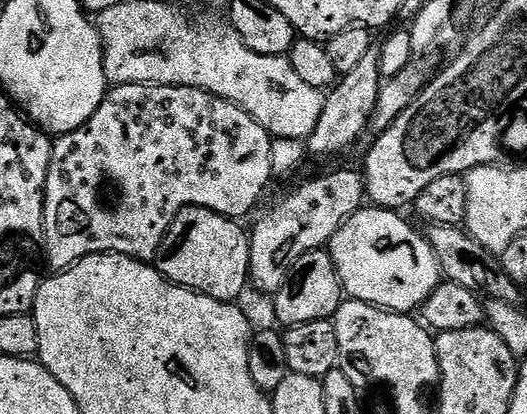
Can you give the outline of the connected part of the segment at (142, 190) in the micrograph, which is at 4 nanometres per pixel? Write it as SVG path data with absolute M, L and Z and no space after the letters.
M119 84L111 87L107 91L106 97L100 102L100 106L96 110L96 114L92 114L92 118L88 118L88 122L84 126L80 126L71 132L63 132L53 141L50 149L50 165L48 166L48 178L46 179L46 197L44 198L44 226L46 227L46 246L44 249L44 260L47 265L51 264L51 269L65 270L71 268L77 260L83 260L85 256L94 256L97 252L119 252L125 256L133 256L136 260L153 261L158 254L158 247L164 237L166 231L172 226L172 222L180 214L180 210L185 208L207 208L221 216L228 216L231 220L241 221L242 216L246 216L258 204L258 199L266 192L270 180L274 176L272 170L272 144L273 139L268 130L264 130L264 126L260 126L260 122L256 122L256 118L252 118L252 114L248 114L240 106L236 106L232 102L228 102L224 98L220 98L211 92L205 92L199 88L185 88L184 86L168 86L167 84Z

